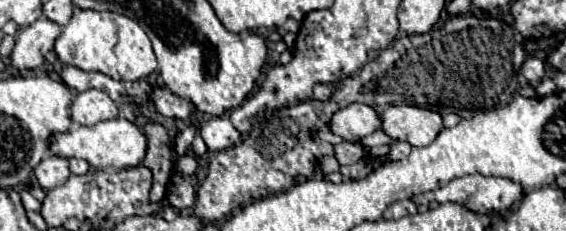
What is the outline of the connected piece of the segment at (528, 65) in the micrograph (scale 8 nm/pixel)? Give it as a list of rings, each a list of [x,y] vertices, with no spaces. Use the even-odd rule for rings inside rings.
[[[528,57],[522,65],[522,71],[520,71],[530,83],[540,83],[540,79],[546,75],[546,69],[544,69],[544,63],[536,57]]]

